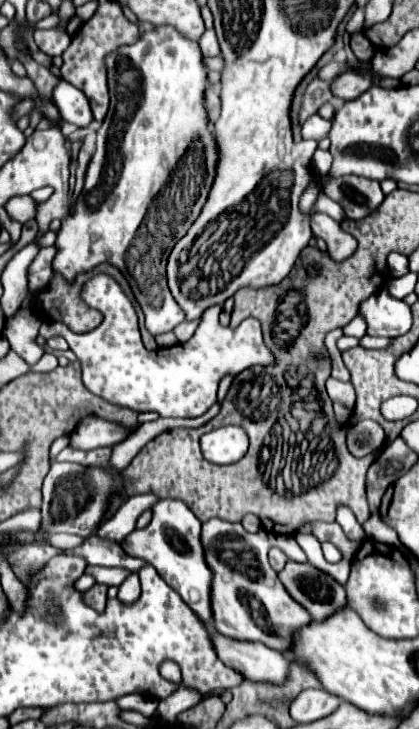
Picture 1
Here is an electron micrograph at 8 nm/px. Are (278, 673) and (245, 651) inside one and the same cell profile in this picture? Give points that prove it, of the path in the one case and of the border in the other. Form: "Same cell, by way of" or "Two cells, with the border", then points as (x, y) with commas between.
Same cell, by way of (263, 655)

